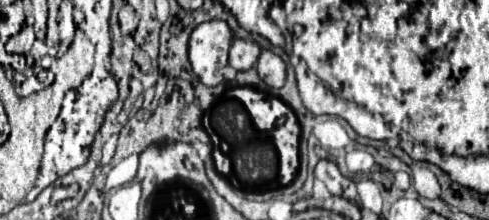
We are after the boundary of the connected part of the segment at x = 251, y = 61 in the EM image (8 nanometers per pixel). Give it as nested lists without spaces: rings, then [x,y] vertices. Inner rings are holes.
[[[237,39],[229,53],[229,65],[235,67],[237,71],[249,71],[251,67],[255,67],[259,55],[261,55],[261,47],[255,41]]]

